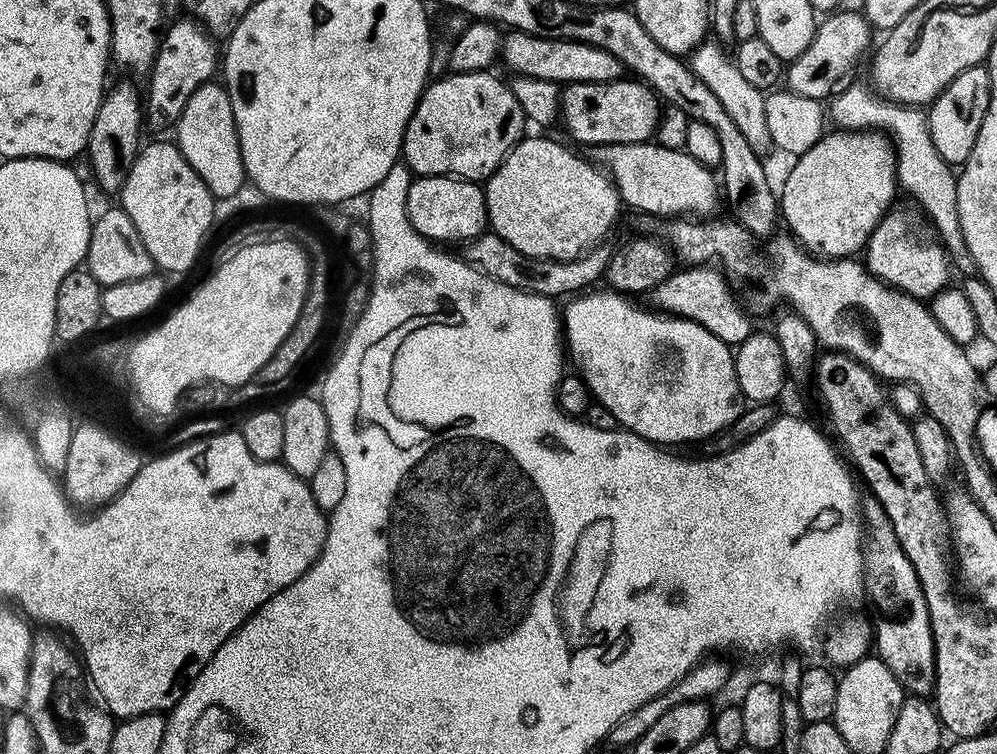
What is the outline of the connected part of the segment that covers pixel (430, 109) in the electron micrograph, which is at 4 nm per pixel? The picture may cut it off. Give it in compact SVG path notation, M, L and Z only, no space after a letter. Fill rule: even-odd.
M491 71L452 72L441 80L433 79L424 89L410 122L404 131L403 163L416 176L455 176L473 182L487 181L494 170L508 156L508 151L525 135L524 111L518 106L511 87Z

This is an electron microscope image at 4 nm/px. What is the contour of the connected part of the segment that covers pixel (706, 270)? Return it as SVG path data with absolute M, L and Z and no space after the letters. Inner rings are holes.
M693 265L686 270L677 269L650 293L651 307L667 315L698 322L724 344L735 346L744 341L752 331L747 316L740 310L729 286L727 277L709 265Z

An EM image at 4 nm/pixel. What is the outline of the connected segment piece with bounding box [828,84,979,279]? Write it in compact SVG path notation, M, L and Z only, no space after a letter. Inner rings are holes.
M854 84L850 87L848 87L842 94L839 95L837 93L834 97L831 103L833 102L832 106L829 105L828 112L832 121L833 120L837 123L835 124L839 129L845 130L845 131L869 131L869 130L877 130L877 131L883 131L885 132L892 140L893 147L896 150L896 176L897 176L897 185L904 191L904 189L912 196L914 196L919 204L924 208L925 212L928 214L937 234L939 237L937 239L939 240L939 243L941 244L941 247L944 249L944 251L948 255L949 263L951 264L951 267L956 271L958 270L959 274L961 275L963 279L968 279L970 277L974 277L979 275L979 272L977 270L977 264L974 262L973 255L969 252L969 247L966 246L966 240L962 235L962 228L961 223L958 221L958 208L957 208L957 175L955 174L955 171L953 170L953 167L948 164L940 154L938 154L937 147L934 146L933 139L930 138L929 134L929 126L928 126L928 120L927 120L927 113L916 106L911 105L902 105L902 104L896 104L890 100L885 100L882 96L875 94L867 85L862 86L860 84Z

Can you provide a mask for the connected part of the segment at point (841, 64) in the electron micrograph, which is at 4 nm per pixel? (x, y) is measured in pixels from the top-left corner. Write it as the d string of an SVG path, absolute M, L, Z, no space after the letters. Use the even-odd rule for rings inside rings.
M836 10L825 15L817 23L810 46L806 46L806 50L802 50L802 54L798 54L798 58L787 65L787 91L802 94L802 98L814 98L819 101L823 101L824 96L831 97L834 92L832 87L851 70L852 63L867 50L872 35L872 25L859 12Z

